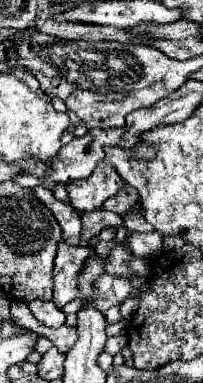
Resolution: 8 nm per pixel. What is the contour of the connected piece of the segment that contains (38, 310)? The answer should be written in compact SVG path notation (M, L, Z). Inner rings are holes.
M36 299L36 301L30 301L28 307L30 307L32 315L34 315L42 325L46 325L46 327L56 329L56 327L64 325L64 321L66 321L66 315L64 315L52 301L38 301L38 299Z

